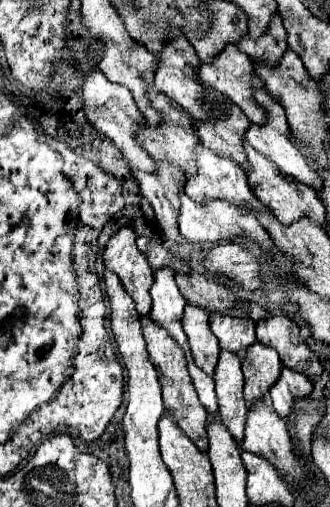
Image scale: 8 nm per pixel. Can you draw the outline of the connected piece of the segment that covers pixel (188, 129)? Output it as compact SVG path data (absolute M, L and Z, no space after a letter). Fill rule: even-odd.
M157 87L149 89L149 99L151 99L153 107L165 115L165 123L159 127L143 125L137 133L137 141L149 151L149 155L155 161L175 165L185 177L191 177L193 173L197 173L197 161L195 161L195 147L199 145L199 137L195 133L197 121L193 117L189 117L185 111L177 109L177 105L173 105L173 101L169 101L169 97L165 97L161 91L157 91Z

